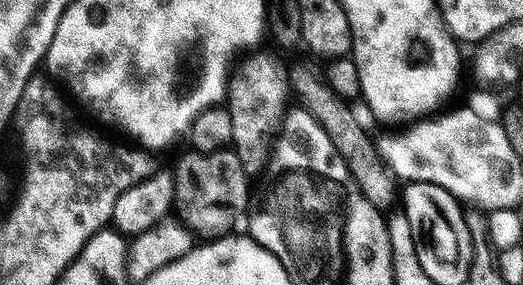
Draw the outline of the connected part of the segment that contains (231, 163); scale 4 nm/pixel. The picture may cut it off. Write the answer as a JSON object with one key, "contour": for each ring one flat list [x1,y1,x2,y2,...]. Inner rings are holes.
{"contour":[[227,147,225,149,216,149,212,151,211,153,200,153,197,151,186,151,186,154,183,155,182,158,178,161,178,169,175,168,173,170,174,175,174,209,176,210,177,216,181,218,185,224,189,225,191,230,195,234,201,235,203,233,203,238,206,239,217,239,223,235,229,234,231,232,230,229,233,227,234,224,238,221,238,216,241,215,242,212,246,209,246,204,250,201,250,181,248,178,246,178,246,169,244,166,243,158,238,157,234,154,233,148]]}

